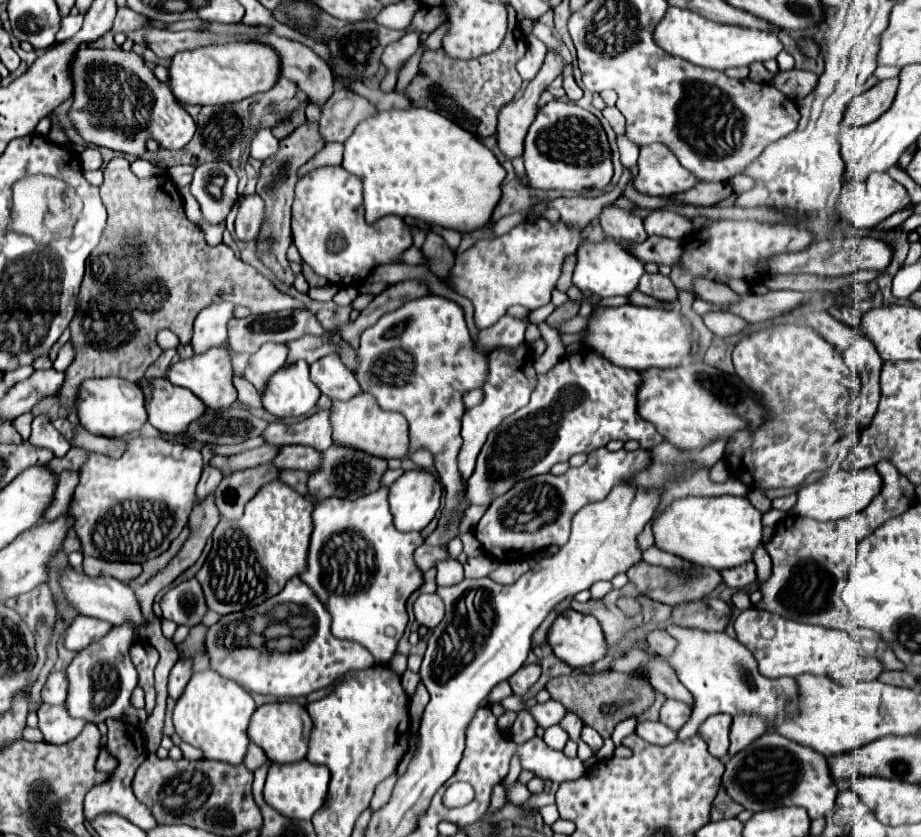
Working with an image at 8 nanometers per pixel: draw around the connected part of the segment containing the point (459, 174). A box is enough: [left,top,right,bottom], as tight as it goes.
[343,108,505,232]

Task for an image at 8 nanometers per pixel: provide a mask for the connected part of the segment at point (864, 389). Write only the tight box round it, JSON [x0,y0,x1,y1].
[843,332,883,430]

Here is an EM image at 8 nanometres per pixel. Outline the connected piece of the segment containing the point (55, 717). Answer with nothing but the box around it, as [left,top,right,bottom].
[37,704,87,744]

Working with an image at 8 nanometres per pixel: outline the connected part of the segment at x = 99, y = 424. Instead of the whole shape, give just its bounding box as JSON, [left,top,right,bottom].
[77,378,147,438]

